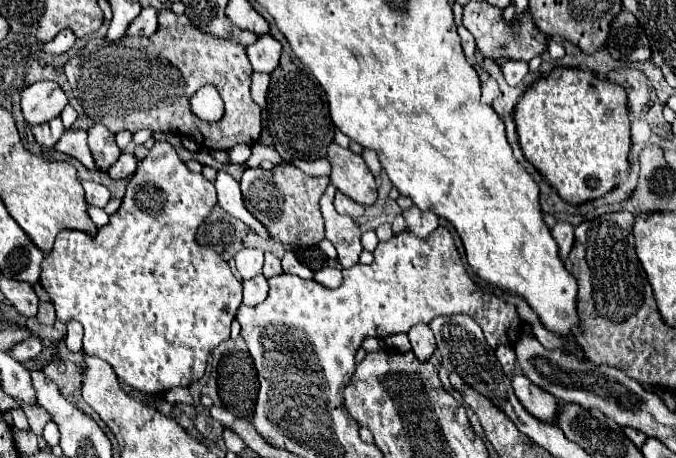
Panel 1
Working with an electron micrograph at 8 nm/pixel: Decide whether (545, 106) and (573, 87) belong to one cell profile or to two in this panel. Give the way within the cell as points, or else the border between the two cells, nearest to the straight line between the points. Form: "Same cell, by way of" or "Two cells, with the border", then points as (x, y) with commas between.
Same cell, by way of (548, 102), (555, 100), (564, 95)

